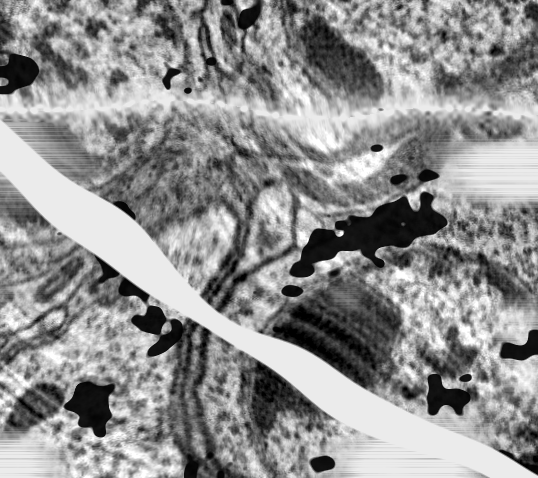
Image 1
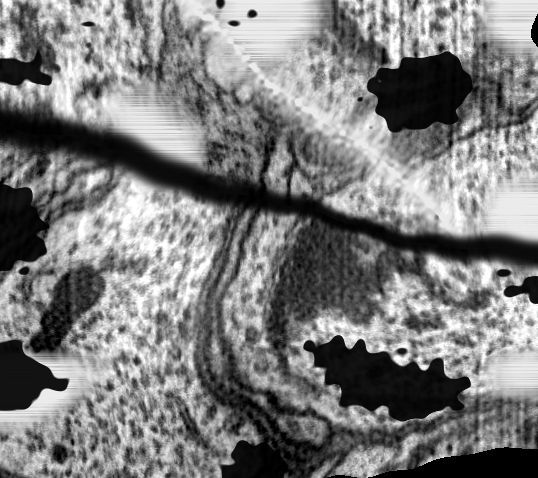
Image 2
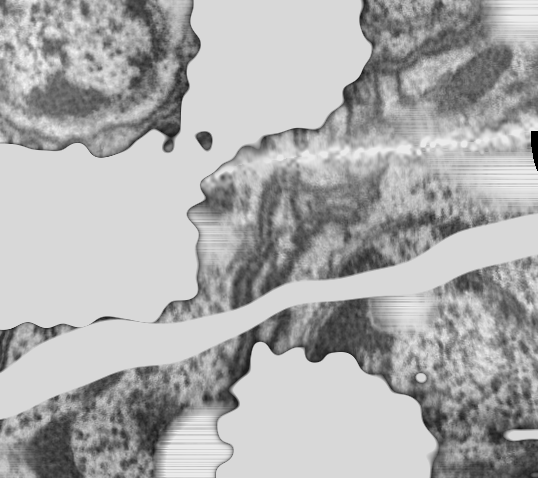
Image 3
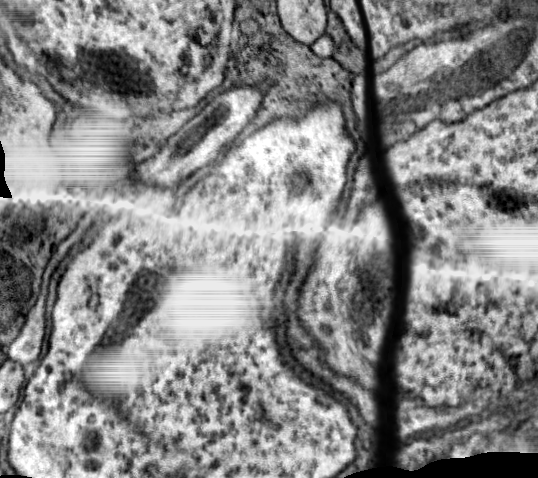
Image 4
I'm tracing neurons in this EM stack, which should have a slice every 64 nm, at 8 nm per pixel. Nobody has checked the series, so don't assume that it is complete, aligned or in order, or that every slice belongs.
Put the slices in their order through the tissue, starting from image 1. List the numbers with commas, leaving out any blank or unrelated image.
1, 2, 4, 3

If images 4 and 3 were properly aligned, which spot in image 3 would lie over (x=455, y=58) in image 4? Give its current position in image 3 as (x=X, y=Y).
(x=432, y=85)

